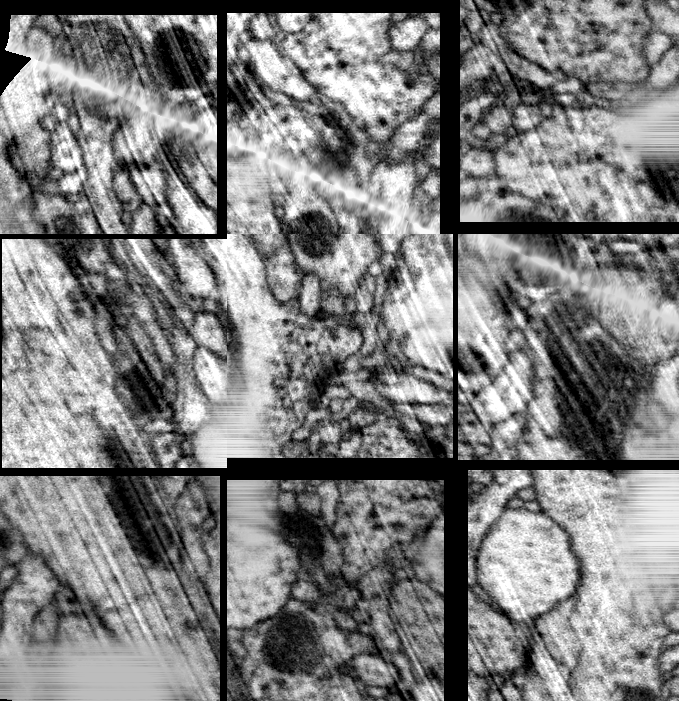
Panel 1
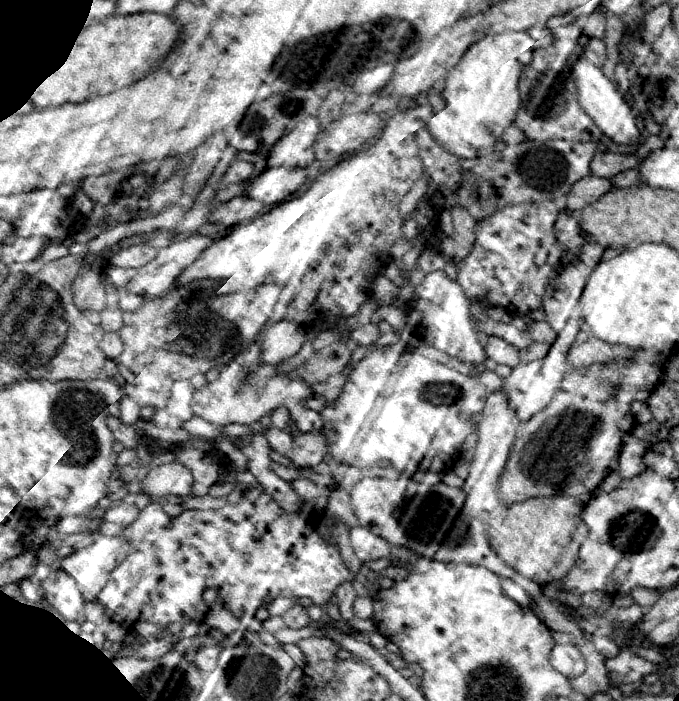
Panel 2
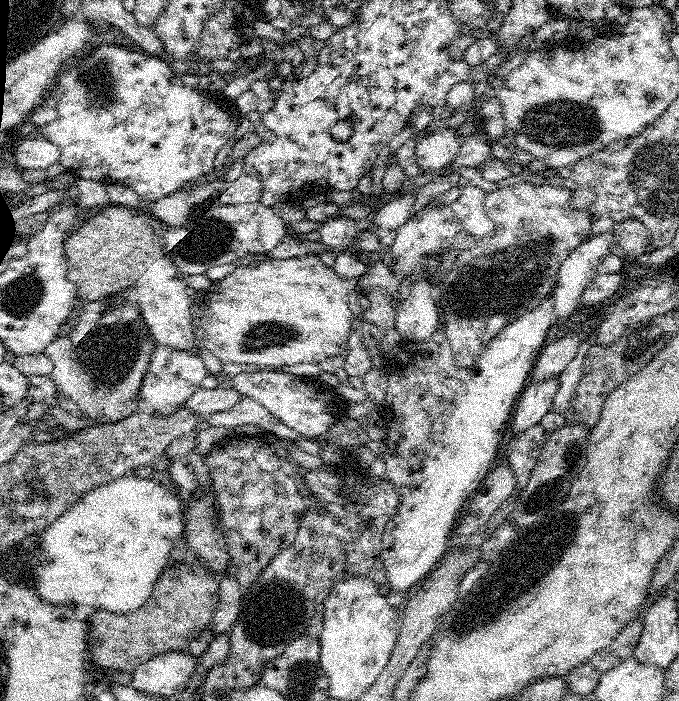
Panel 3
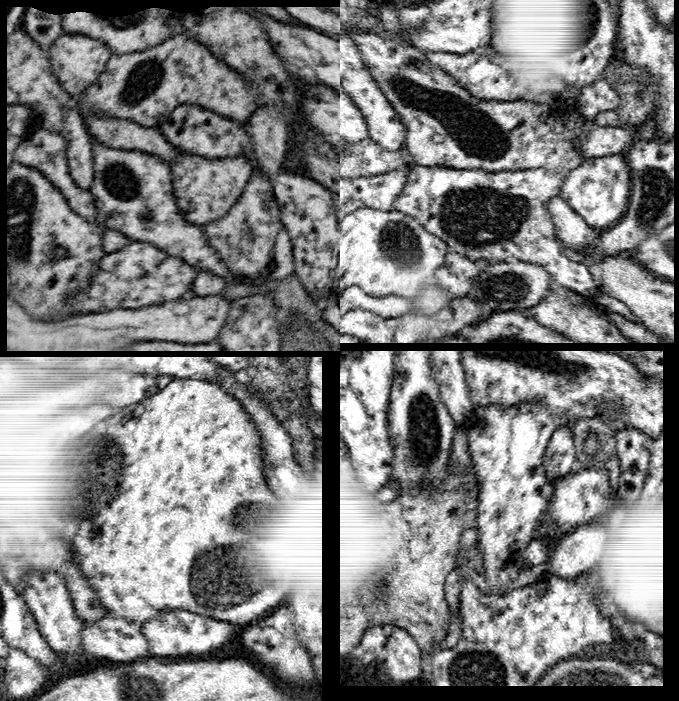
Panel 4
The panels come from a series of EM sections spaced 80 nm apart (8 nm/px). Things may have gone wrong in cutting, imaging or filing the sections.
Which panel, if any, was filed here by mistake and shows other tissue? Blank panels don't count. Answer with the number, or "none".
4

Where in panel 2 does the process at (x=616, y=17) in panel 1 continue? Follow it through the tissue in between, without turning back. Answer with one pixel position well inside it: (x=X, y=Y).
(x=336, y=695)

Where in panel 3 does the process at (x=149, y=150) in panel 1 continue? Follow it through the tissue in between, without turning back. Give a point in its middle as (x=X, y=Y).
(x=633, y=237)

